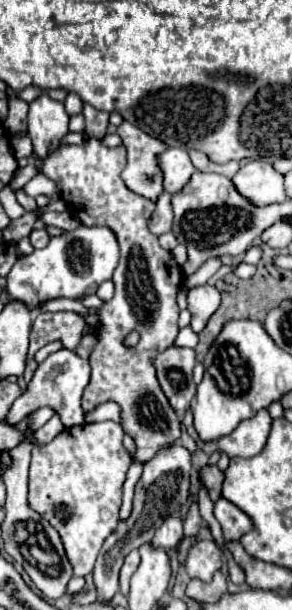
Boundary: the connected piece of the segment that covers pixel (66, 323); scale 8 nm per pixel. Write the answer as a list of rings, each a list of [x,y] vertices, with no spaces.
[[[43,312],[35,318],[31,326],[31,342],[29,342],[29,354],[31,360],[33,354],[43,348],[45,344],[59,340],[65,348],[77,350],[83,336],[83,318],[73,312]]]

